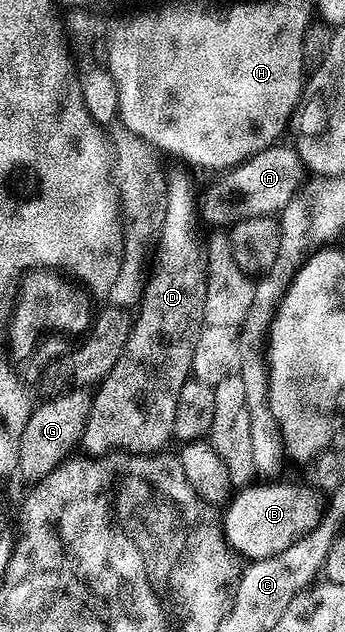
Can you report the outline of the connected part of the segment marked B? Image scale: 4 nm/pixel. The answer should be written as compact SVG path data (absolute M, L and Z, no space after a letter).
M257 484L238 488L224 506L225 513L223 509L225 539L234 553L249 561L262 561L291 547L320 523L323 509L323 499L309 485Z

